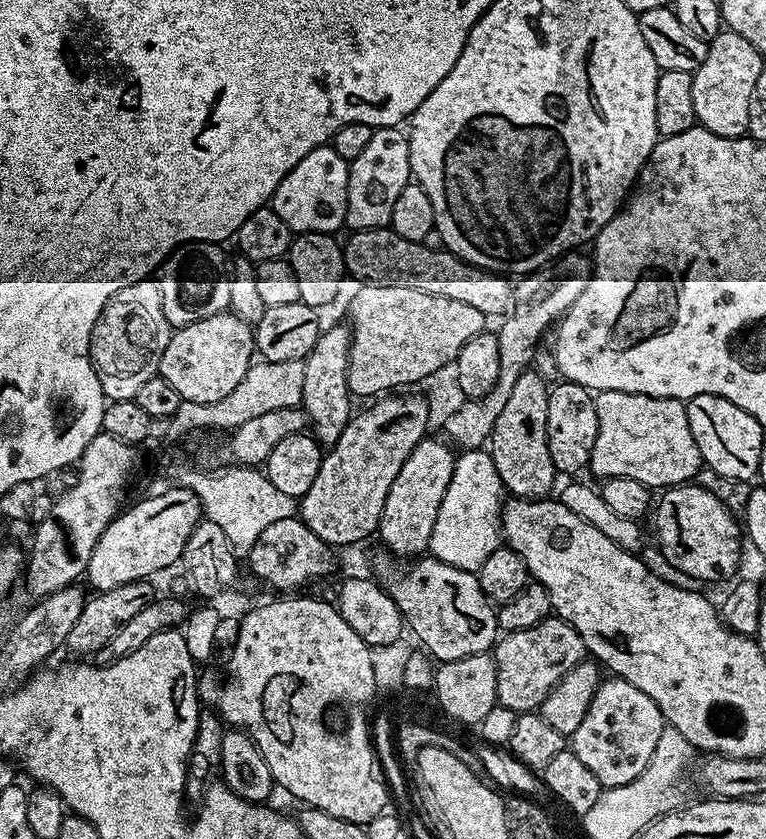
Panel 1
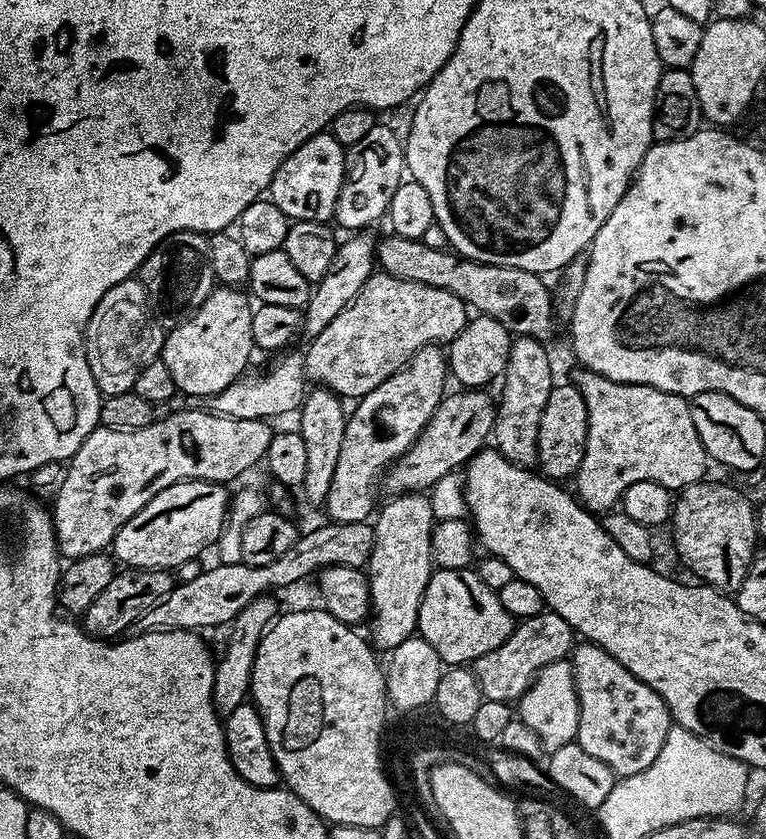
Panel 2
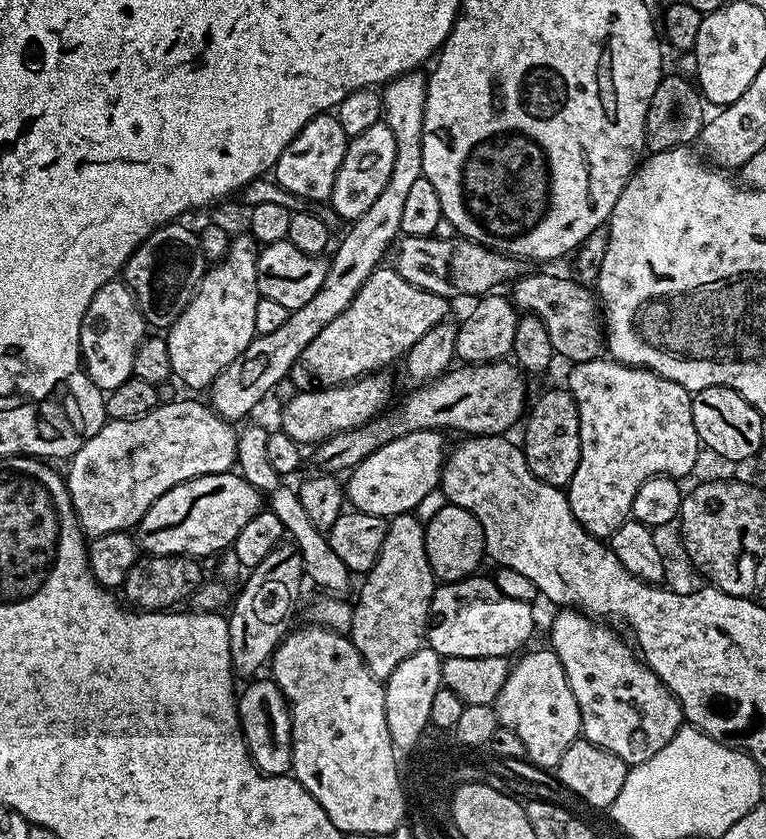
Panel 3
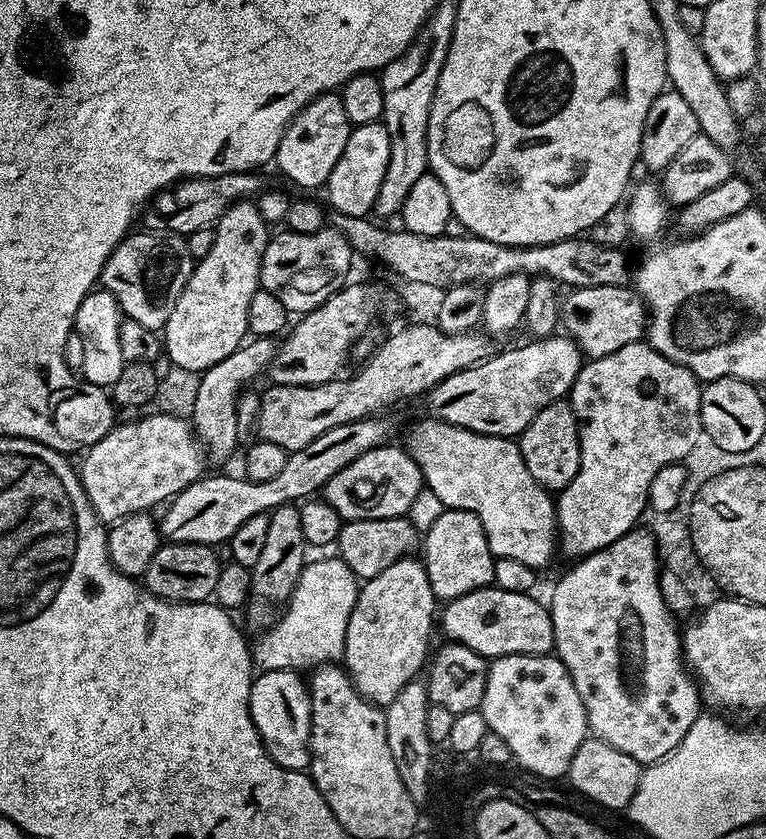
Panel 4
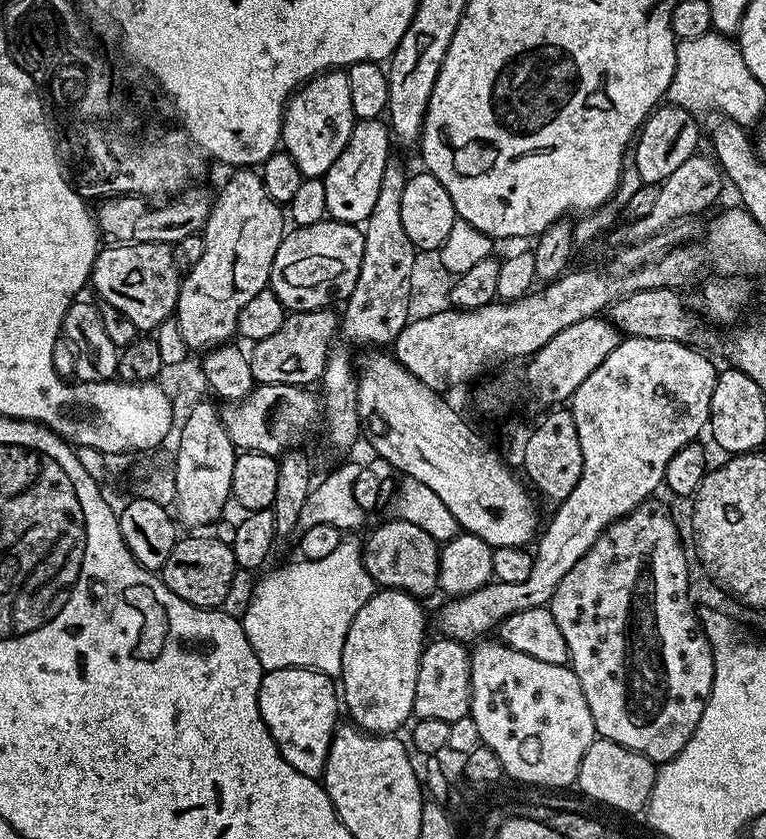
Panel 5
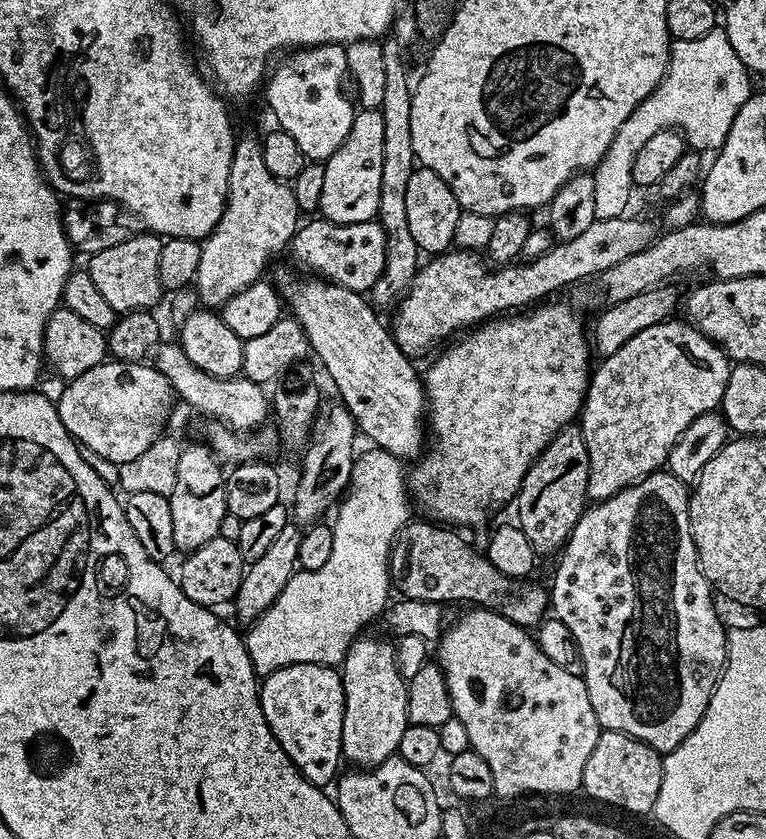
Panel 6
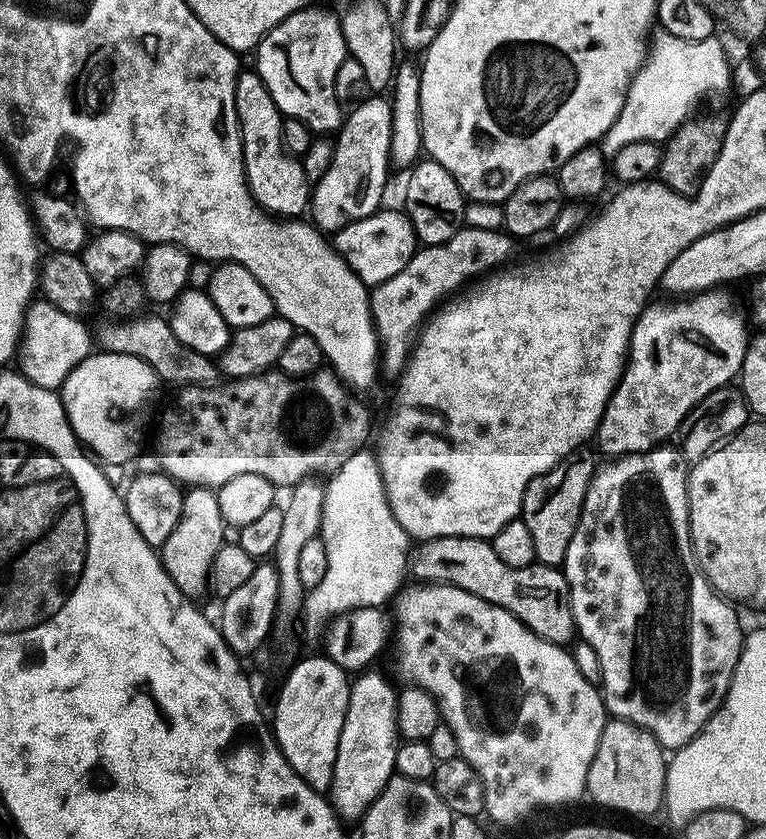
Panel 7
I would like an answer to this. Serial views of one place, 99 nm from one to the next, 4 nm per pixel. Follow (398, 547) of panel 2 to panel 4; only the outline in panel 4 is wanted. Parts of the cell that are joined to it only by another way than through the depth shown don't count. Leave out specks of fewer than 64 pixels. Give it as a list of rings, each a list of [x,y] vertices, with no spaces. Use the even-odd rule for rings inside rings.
[[[419,559],[394,562],[394,566],[386,566],[382,574],[359,585],[344,635],[342,664],[364,699],[377,706],[387,706],[419,675],[419,670],[421,673],[430,656],[428,643],[432,640],[432,624],[434,628],[437,616],[438,601]]]

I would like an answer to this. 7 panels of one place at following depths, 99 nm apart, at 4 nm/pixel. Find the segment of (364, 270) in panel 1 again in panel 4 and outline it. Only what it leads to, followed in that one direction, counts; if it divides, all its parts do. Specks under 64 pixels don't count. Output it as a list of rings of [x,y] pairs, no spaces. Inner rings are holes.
[[[615,284],[614,286],[590,286],[589,288],[571,289],[563,297],[560,306],[560,324],[563,331],[571,336],[573,342],[580,347],[585,357],[597,360],[606,354],[614,354],[614,350],[622,350],[622,346],[643,341],[648,326],[648,309],[644,297],[637,294],[635,287]]]

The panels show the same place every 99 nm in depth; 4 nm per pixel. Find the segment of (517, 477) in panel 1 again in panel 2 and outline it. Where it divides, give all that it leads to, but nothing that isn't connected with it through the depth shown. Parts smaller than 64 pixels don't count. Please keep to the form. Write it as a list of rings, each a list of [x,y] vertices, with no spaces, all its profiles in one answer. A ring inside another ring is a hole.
[[[516,336],[513,339],[502,375],[504,385],[495,405],[496,422],[491,433],[496,451],[510,462],[527,469],[538,461],[538,426],[542,422],[542,410],[546,410],[546,398],[550,398],[554,387],[552,360],[544,348],[547,348],[545,341],[532,336]]]

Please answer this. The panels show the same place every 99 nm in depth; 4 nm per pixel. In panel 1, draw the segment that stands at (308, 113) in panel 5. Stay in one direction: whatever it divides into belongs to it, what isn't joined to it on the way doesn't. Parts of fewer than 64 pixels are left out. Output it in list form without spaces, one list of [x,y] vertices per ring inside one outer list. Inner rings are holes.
[[[331,146],[315,148],[282,178],[282,182],[274,190],[270,206],[286,222],[293,233],[326,232],[339,233],[339,228],[345,227],[348,215],[348,169],[349,161],[338,154]]]

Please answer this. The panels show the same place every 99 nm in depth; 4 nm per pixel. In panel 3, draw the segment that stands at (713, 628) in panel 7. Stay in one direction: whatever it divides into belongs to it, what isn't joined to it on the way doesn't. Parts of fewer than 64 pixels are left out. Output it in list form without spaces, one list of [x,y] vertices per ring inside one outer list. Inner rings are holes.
[[[557,612],[560,613],[552,620],[550,650],[558,654],[558,662],[562,662],[562,670],[566,670],[570,690],[574,690],[574,702],[578,702],[583,739],[618,754],[618,758],[622,758],[630,766],[654,758],[654,754],[658,754],[658,750],[662,750],[662,746],[666,746],[682,727],[684,711],[680,709],[674,694],[648,669],[647,664],[634,651],[633,645],[616,633],[619,631],[584,612]]]

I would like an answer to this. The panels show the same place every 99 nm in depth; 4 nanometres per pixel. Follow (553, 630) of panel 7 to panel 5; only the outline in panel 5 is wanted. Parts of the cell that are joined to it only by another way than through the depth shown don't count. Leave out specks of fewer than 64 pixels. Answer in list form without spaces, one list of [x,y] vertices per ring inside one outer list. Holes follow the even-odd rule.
[[[391,518],[380,524],[362,544],[364,572],[380,588],[401,588],[411,596],[425,598],[436,592],[439,582],[439,562],[441,545],[436,544],[437,537],[431,532],[414,526],[414,522]]]

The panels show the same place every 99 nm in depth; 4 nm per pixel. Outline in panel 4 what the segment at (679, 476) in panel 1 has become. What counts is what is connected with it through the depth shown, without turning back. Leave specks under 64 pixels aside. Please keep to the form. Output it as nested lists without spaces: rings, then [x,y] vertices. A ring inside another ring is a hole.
[[[647,342],[627,344],[622,346],[622,350],[614,350],[614,354],[606,354],[597,360],[589,359],[581,367],[570,393],[572,412],[576,416],[576,424],[580,428],[580,465],[578,466],[578,474],[574,474],[574,478],[566,487],[559,489],[554,500],[558,548],[561,553],[565,552],[566,555],[572,556],[571,558],[583,558],[591,552],[597,552],[614,542],[618,542],[618,538],[622,538],[627,532],[631,532],[633,528],[641,523],[640,515],[646,512],[648,508],[648,491],[650,490],[650,482],[654,482],[654,474],[658,474],[658,470],[662,470],[662,466],[681,463],[685,456],[689,454],[691,446],[697,441],[701,430],[701,387],[701,381],[697,380],[696,375],[689,368],[682,366],[678,362],[672,362],[670,358],[666,358],[662,354],[658,354],[658,350],[654,350]]]

